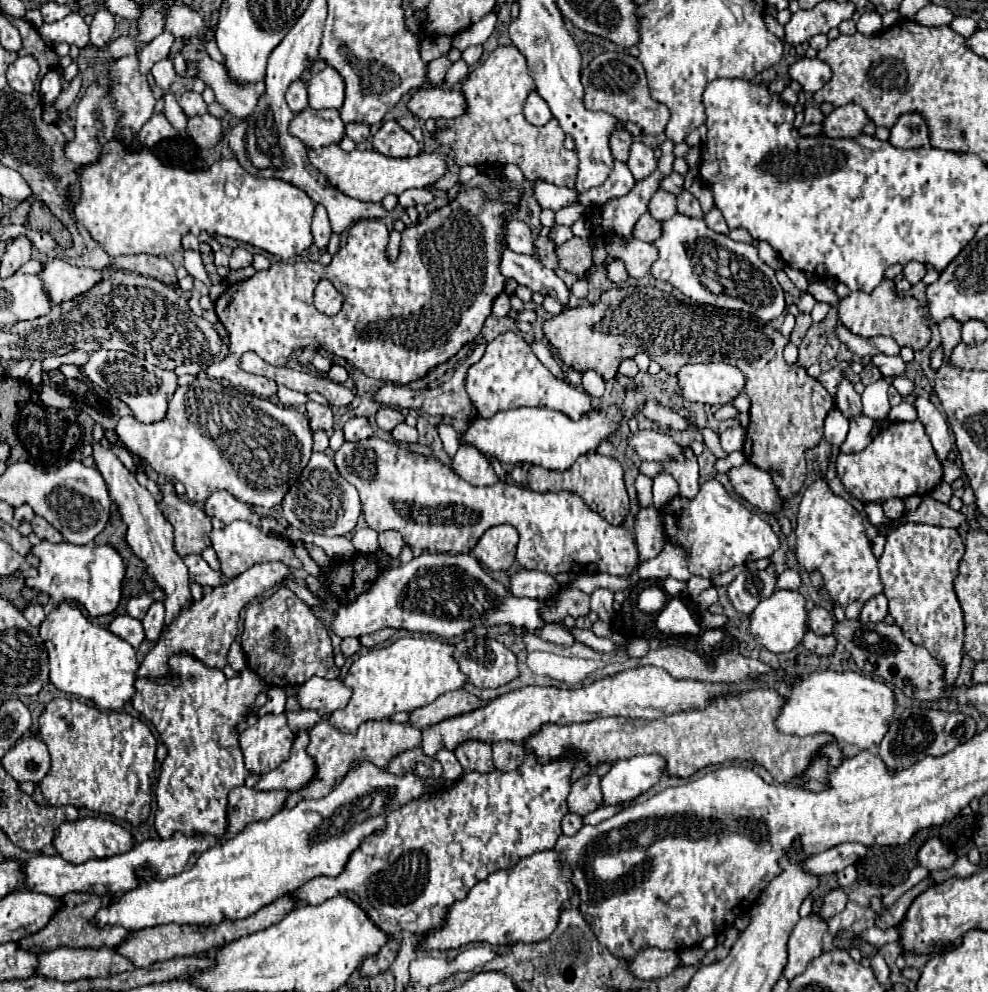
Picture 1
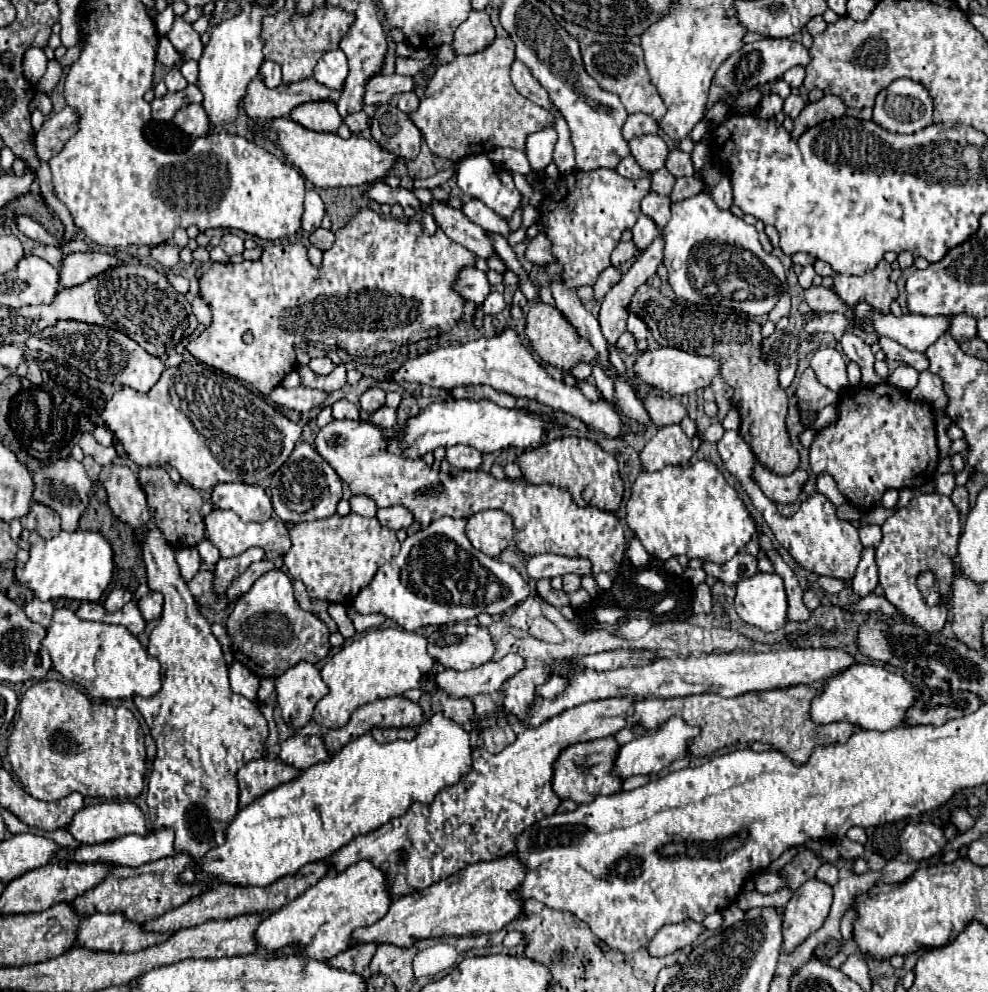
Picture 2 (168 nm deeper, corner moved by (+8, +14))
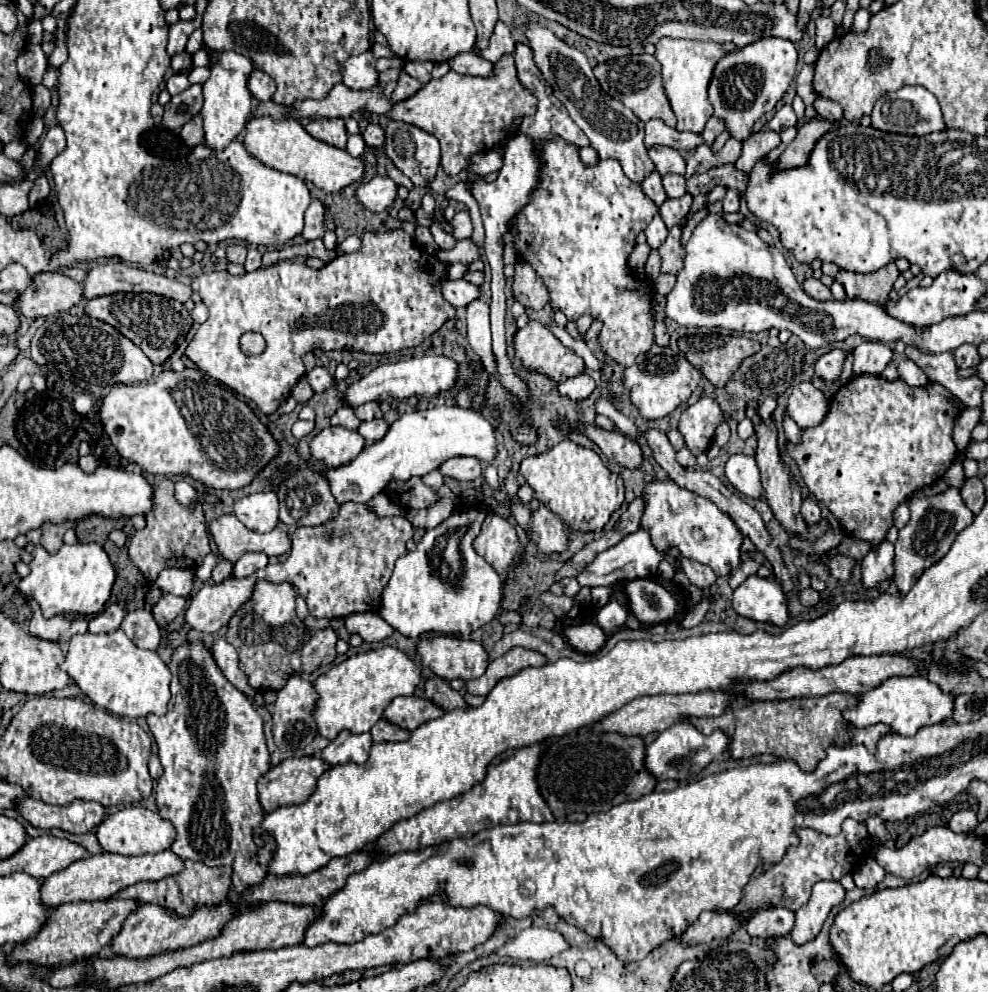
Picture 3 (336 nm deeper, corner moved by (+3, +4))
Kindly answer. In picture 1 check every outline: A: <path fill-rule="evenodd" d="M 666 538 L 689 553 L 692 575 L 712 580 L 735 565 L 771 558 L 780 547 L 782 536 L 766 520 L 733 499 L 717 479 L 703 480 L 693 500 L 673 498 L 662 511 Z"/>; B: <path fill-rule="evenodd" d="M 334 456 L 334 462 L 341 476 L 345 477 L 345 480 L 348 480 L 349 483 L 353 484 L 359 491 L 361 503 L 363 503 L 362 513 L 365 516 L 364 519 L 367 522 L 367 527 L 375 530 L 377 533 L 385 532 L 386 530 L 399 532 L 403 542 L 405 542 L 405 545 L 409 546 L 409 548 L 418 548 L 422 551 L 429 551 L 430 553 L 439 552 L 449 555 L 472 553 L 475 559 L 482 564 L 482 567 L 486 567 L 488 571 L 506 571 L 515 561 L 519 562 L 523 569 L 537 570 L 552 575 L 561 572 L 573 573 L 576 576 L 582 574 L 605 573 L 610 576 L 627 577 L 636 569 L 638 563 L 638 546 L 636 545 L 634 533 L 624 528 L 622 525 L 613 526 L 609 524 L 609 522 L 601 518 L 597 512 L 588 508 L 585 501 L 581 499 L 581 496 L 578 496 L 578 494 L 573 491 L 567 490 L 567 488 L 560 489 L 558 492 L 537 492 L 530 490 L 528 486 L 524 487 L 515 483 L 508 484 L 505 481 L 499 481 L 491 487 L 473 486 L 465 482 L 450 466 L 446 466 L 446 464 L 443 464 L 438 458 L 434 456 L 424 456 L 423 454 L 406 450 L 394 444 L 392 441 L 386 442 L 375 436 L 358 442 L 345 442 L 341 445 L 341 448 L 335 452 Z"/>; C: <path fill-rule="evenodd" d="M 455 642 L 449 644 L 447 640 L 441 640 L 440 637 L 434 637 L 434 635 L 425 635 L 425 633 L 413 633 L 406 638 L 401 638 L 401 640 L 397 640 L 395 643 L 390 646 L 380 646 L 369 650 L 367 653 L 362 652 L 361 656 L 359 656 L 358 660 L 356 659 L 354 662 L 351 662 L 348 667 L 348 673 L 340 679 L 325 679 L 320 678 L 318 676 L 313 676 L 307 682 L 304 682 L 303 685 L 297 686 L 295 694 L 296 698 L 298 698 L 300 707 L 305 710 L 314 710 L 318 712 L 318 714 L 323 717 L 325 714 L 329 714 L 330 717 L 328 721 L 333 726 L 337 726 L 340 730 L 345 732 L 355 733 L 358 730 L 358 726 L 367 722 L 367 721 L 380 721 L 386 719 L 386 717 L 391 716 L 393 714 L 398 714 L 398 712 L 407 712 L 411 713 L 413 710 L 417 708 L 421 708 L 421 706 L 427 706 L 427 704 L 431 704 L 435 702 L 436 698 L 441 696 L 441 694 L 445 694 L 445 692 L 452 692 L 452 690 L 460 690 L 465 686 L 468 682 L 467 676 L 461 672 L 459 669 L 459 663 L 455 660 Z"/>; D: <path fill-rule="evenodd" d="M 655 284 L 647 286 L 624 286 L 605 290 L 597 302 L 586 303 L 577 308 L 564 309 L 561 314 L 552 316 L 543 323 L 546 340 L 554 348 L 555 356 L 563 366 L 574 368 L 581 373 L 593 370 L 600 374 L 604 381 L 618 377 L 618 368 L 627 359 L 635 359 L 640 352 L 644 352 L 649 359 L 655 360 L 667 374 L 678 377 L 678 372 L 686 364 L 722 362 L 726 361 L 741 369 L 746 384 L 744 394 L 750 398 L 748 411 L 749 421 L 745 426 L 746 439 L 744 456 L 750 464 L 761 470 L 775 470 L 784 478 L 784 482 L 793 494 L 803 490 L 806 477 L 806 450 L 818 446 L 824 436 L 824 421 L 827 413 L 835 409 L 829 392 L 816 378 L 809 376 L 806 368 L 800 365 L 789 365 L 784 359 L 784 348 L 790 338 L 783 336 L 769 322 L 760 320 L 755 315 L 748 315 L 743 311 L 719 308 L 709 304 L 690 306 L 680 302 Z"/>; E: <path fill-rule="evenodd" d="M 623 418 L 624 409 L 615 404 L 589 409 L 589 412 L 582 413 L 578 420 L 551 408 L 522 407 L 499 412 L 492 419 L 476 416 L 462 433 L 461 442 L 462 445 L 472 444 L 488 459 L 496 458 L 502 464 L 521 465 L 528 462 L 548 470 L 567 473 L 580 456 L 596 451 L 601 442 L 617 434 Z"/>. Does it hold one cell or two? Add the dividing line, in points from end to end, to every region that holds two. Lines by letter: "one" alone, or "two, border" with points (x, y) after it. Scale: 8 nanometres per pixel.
A: one
B: two, border (472, 552), (476, 542), (493, 525), (509, 523), (519, 538), (514, 551), (515, 560)
C: two, border (342, 678), (341, 680), (352, 690), (352, 693), (344, 706), (336, 709), (330, 715)
D: one
E: one

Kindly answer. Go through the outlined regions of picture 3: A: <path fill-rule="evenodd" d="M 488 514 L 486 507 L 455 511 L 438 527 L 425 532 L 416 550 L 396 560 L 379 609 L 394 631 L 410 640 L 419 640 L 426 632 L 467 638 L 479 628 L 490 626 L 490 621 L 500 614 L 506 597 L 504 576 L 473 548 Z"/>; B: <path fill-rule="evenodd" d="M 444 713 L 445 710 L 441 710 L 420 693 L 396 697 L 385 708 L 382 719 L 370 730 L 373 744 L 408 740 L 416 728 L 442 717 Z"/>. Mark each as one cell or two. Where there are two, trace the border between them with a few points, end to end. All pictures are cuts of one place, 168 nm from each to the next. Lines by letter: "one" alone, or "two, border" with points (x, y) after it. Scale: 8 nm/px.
A: one
B: two, border (382, 719), (386, 719), (410, 732)

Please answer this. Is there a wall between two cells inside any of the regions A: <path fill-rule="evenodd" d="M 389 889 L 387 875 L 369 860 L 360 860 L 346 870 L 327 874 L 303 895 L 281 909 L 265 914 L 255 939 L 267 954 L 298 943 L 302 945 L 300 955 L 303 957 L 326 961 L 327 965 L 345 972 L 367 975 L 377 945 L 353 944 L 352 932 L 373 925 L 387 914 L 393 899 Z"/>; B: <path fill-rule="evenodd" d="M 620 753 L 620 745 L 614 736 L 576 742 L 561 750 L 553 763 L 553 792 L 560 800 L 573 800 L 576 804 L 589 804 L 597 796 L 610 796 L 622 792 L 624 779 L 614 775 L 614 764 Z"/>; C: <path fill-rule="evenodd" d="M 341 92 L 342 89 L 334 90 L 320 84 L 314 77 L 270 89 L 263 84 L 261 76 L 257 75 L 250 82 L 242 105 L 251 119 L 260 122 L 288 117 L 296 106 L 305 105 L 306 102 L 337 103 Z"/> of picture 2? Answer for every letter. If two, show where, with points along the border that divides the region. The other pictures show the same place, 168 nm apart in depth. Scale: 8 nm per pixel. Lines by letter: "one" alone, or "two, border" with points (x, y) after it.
A: two, border (352, 944), (340, 950), (326, 961)
B: one
C: one

